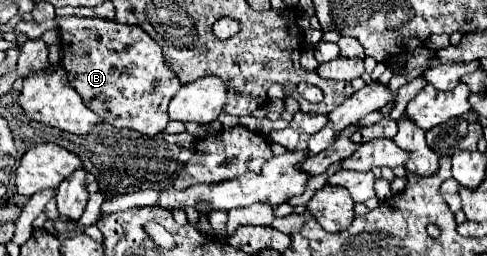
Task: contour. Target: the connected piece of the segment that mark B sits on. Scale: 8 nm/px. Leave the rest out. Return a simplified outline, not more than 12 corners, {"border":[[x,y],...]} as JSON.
{"border":[[59,17],[71,87],[149,137],[179,91],[137,25]]}

